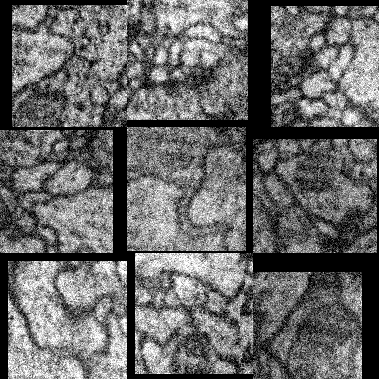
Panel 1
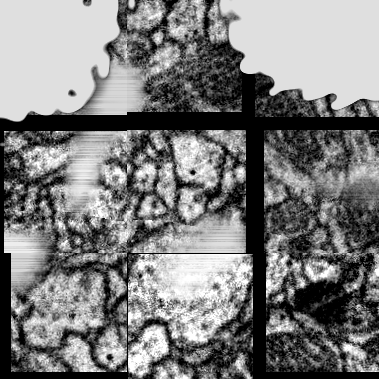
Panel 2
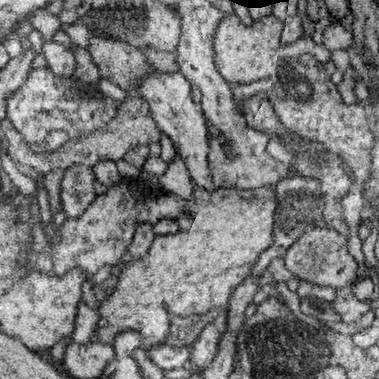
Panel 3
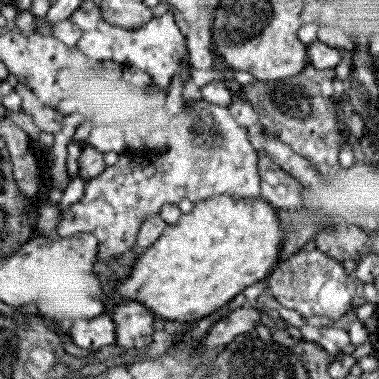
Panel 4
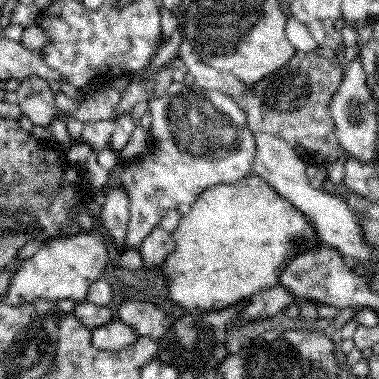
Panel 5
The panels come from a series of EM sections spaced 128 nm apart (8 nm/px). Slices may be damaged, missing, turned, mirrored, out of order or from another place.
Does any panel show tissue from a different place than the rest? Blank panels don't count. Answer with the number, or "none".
1

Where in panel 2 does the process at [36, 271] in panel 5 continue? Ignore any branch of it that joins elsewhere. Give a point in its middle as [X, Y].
[66, 302]

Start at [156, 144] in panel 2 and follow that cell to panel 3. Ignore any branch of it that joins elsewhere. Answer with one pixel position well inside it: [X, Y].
[134, 127]

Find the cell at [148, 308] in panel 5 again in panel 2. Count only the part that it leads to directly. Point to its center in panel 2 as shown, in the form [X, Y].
[151, 347]

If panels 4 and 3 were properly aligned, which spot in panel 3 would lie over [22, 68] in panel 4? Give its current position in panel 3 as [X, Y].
[6, 97]

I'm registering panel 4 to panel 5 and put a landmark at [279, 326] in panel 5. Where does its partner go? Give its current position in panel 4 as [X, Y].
[269, 332]

